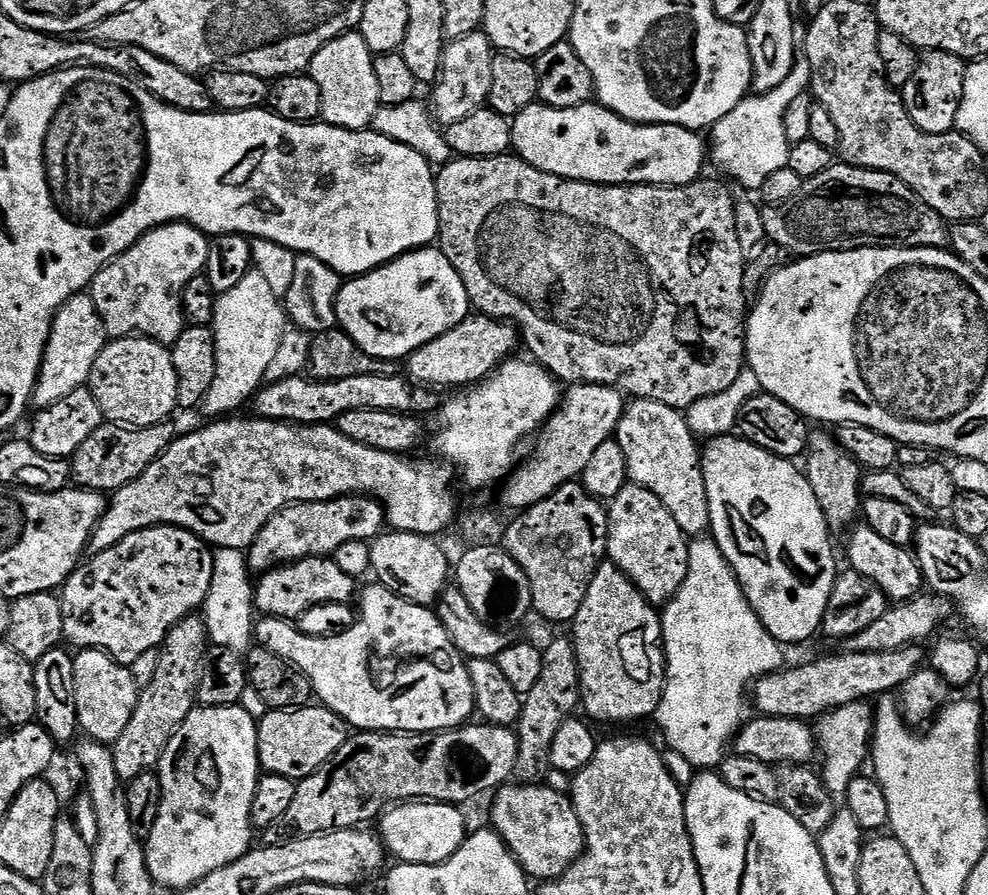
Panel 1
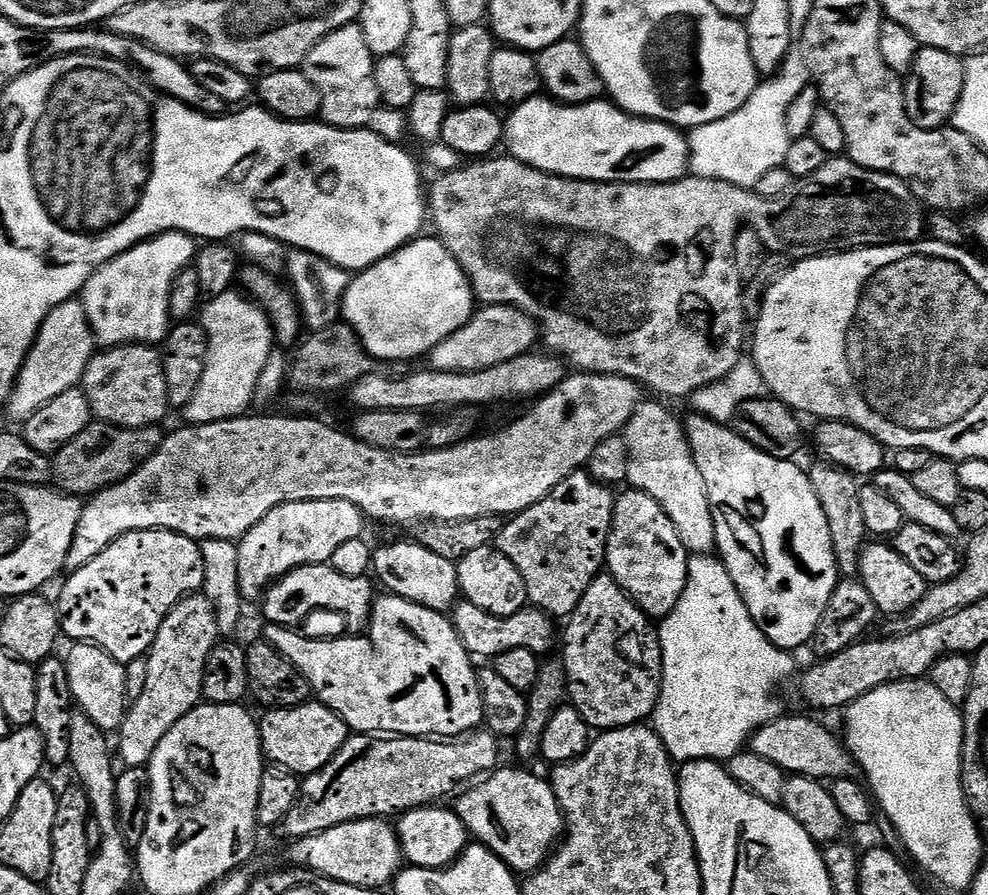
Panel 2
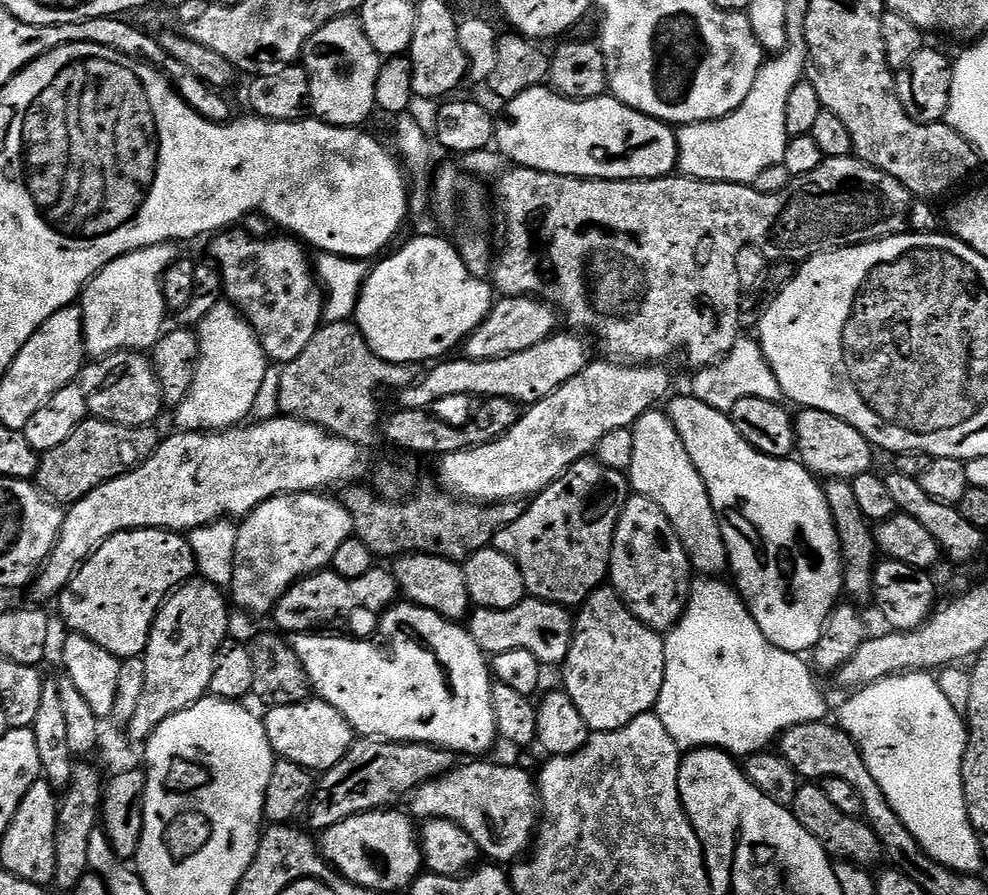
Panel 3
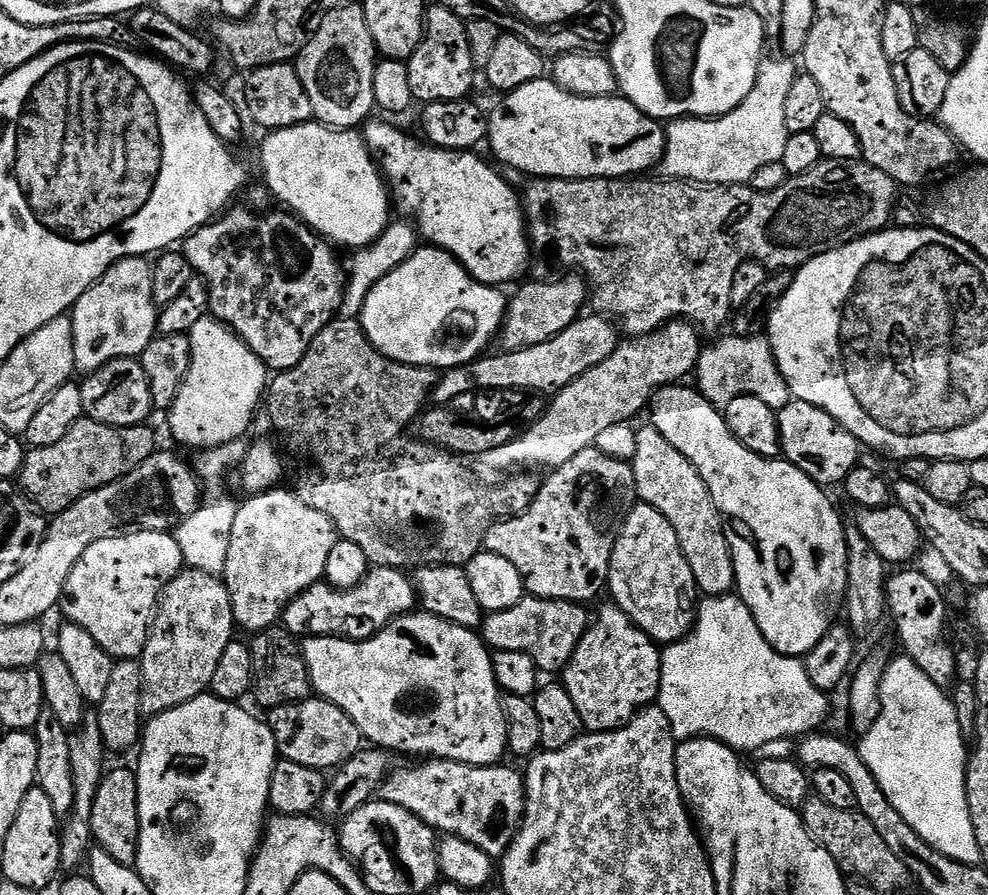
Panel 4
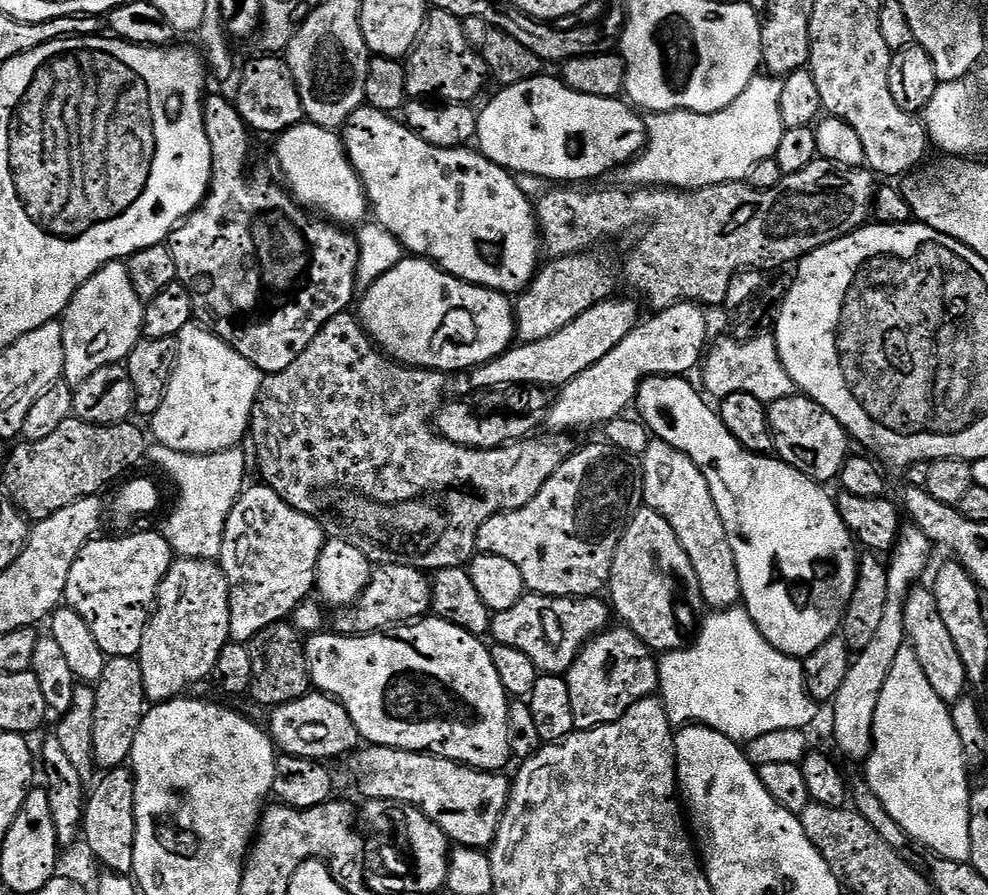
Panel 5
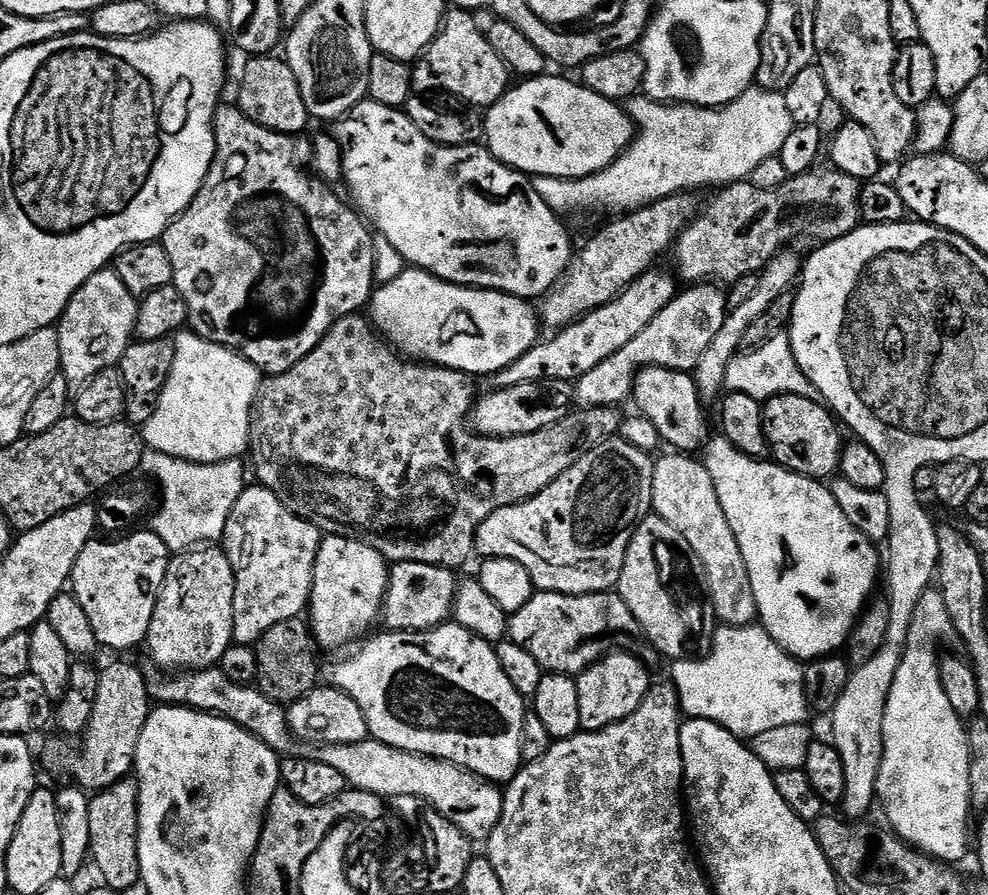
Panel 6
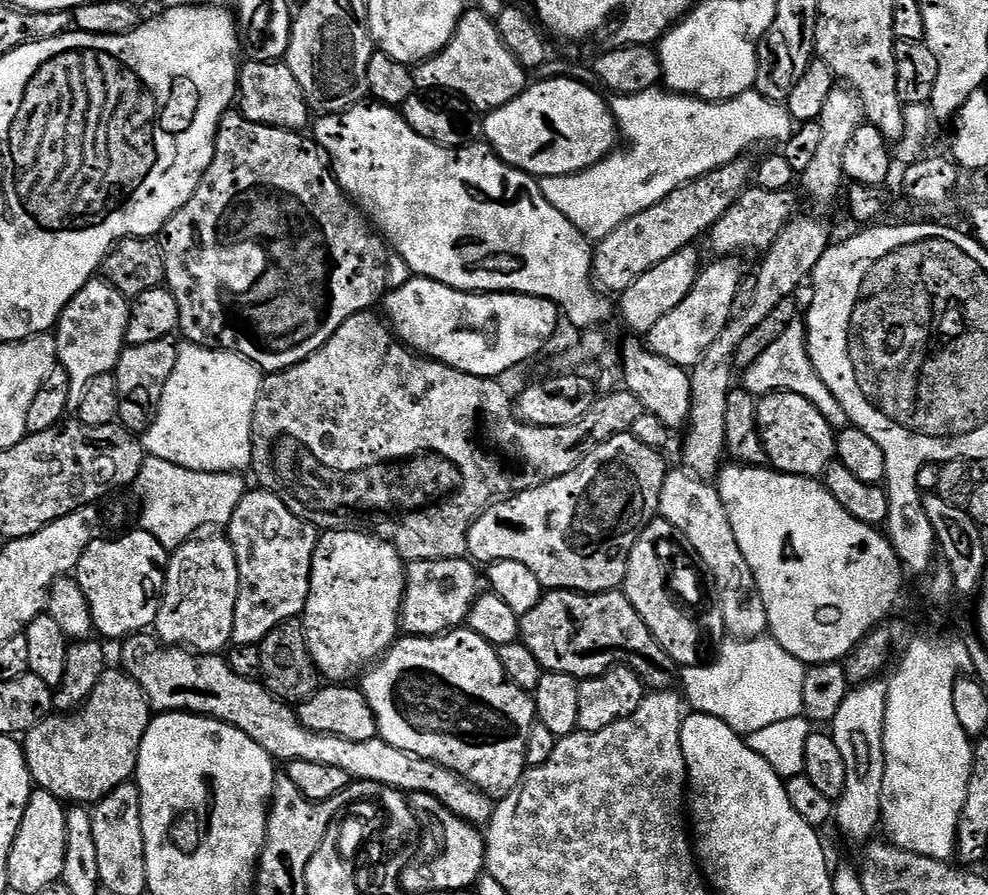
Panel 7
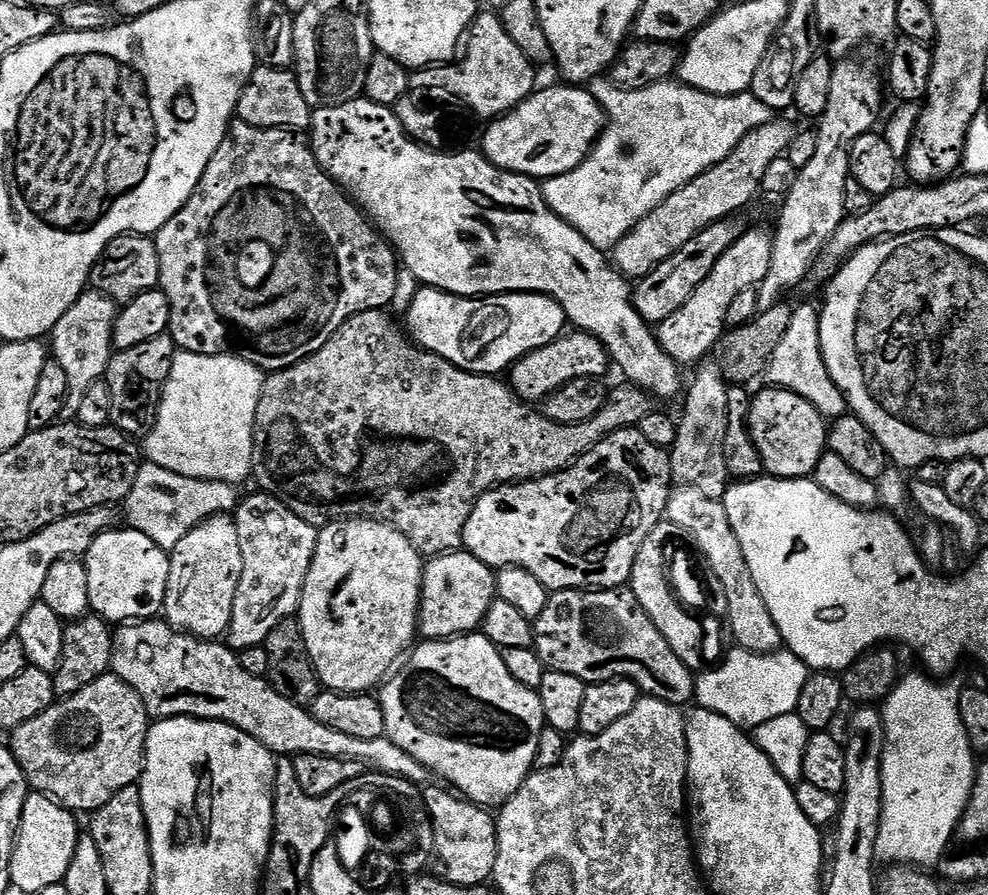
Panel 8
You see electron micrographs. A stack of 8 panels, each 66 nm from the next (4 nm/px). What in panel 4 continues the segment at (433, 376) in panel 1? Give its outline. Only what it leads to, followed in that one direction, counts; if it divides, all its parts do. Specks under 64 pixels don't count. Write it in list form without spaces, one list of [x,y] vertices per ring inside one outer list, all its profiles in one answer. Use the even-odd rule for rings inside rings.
[[[564,274],[561,280],[548,280],[545,284],[528,284],[516,292],[516,297],[508,300],[508,310],[504,313],[504,327],[500,330],[498,344],[505,352],[517,352],[530,346],[538,346],[566,330],[575,320],[579,320],[590,300],[590,288],[583,276]]]

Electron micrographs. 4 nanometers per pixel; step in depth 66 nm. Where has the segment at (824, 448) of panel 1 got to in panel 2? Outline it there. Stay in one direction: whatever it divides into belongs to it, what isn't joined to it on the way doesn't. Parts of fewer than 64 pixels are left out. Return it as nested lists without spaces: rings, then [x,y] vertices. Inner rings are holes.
[[[819,463],[813,468],[809,467],[807,473],[814,486],[814,494],[818,494],[818,502],[822,502],[822,510],[826,510],[826,523],[830,525],[830,542],[834,542],[836,565],[841,577],[859,577],[860,555],[870,540],[870,534],[866,530],[866,522],[862,515],[861,481],[836,464]]]

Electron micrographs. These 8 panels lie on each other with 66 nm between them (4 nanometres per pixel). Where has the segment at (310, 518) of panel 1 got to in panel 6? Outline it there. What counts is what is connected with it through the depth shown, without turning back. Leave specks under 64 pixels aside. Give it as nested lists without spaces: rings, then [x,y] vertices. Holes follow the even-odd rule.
[[[263,486],[245,487],[244,493],[234,502],[234,510],[230,510],[230,518],[226,522],[226,530],[222,547],[230,558],[230,566],[234,570],[234,630],[232,639],[238,644],[255,645],[270,626],[278,626],[278,622],[295,620],[300,611],[309,607],[312,599],[312,571],[316,565],[316,555],[320,549],[322,533],[310,522],[298,518],[280,501],[274,493]]]

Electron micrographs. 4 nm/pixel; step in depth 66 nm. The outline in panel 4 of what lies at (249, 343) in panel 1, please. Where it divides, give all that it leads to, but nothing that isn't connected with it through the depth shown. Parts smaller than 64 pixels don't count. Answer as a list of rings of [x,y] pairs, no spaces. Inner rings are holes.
[[[211,315],[204,316],[202,322],[196,323],[188,341],[192,347],[190,370],[178,390],[178,398],[167,413],[168,428],[172,431],[173,438],[188,448],[196,448],[195,450],[217,448],[231,440],[241,439],[265,399],[270,383],[269,369],[264,367],[264,362],[244,345],[243,340],[227,324],[220,323]]]

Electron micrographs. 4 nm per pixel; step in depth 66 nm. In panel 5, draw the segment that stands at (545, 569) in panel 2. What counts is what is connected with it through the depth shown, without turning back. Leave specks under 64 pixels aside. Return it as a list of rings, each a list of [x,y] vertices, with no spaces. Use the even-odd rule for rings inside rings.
[[[599,442],[600,444],[588,444],[569,456],[568,461],[554,473],[546,482],[546,486],[542,486],[542,490],[532,499],[529,504],[522,506],[513,512],[500,512],[494,518],[490,518],[490,522],[486,522],[486,526],[482,526],[482,530],[478,530],[477,549],[481,553],[491,554],[498,558],[506,558],[510,562],[514,562],[520,568],[520,573],[524,579],[525,589],[529,593],[538,596],[595,596],[603,593],[608,587],[608,579],[612,573],[612,563],[614,562],[614,554],[618,550],[620,540],[624,537],[624,531],[627,530],[628,524],[632,521],[633,516],[640,511],[642,501],[644,499],[644,469],[638,463],[637,457],[626,454],[622,450],[618,450],[614,445],[607,442]]]

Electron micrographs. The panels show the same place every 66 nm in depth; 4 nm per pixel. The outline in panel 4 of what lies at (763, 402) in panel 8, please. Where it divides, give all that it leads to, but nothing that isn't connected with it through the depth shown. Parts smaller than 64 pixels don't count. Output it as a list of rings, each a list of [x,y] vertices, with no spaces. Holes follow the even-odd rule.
[[[795,398],[779,409],[780,446],[783,459],[789,460],[798,470],[802,470],[812,481],[821,486],[843,485],[844,480],[860,463],[862,445],[855,434],[846,430],[826,410],[810,406]]]

